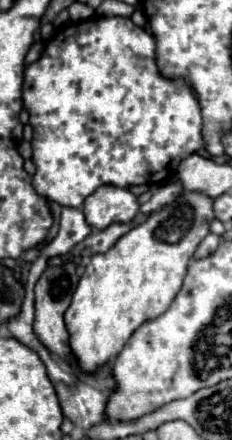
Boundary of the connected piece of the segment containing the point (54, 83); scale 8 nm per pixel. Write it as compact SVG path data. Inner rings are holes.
M94 18L56 32L42 56L26 66L22 82L22 102L34 128L32 160L36 174L32 176L32 184L40 196L70 208L80 208L104 184L138 186L146 182L168 182L186 156L206 148L200 104L184 78L164 78L160 74L154 38L130 18Z

